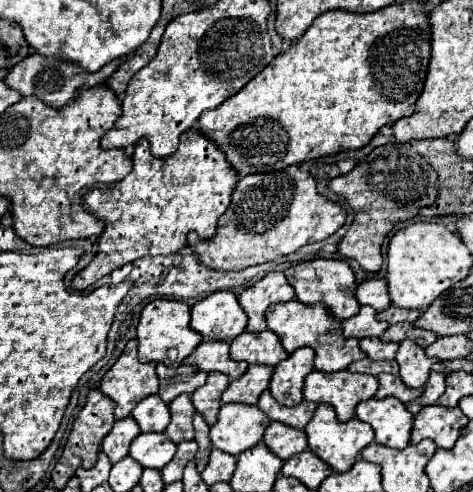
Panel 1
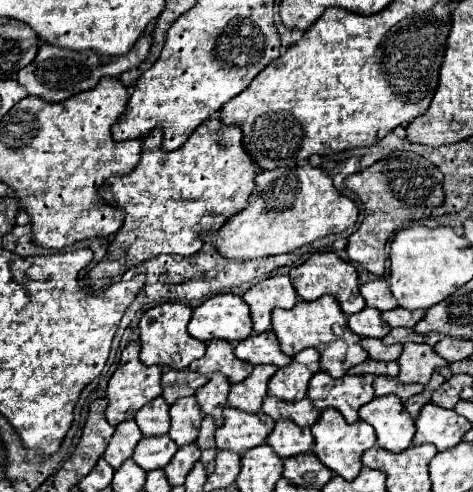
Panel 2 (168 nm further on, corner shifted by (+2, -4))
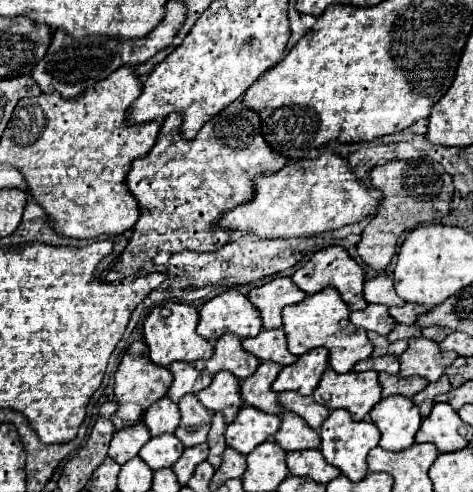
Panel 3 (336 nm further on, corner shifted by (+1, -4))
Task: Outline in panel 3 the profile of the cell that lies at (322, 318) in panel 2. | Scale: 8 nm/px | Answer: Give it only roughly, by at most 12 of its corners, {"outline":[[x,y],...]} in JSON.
{"outline":[[332,286],[282,310],[288,348],[344,374],[372,354]]}

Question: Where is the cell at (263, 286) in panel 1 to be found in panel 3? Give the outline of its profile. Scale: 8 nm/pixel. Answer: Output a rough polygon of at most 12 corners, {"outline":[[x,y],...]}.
{"outline":[[292,278],[252,288],[264,328],[282,326],[282,308],[306,298]]}

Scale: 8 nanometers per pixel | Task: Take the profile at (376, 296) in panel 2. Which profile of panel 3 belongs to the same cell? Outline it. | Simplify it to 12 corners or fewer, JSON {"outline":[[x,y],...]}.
{"outline":[[390,276],[366,280],[364,298],[370,304],[402,306]]}

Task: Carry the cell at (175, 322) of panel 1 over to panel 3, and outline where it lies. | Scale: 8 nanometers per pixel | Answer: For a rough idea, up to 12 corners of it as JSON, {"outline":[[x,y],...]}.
{"outline":[[162,302],[144,322],[158,366],[210,358],[198,310]]}

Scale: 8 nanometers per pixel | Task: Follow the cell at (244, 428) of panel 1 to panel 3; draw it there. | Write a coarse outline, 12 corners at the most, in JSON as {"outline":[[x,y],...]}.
{"outline":[[244,406],[226,444],[246,456],[272,438],[280,416]]}

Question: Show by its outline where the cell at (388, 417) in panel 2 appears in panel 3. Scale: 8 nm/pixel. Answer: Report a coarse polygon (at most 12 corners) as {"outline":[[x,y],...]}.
{"outline":[[406,396],[382,398],[370,412],[380,448],[406,450],[420,408]]}

